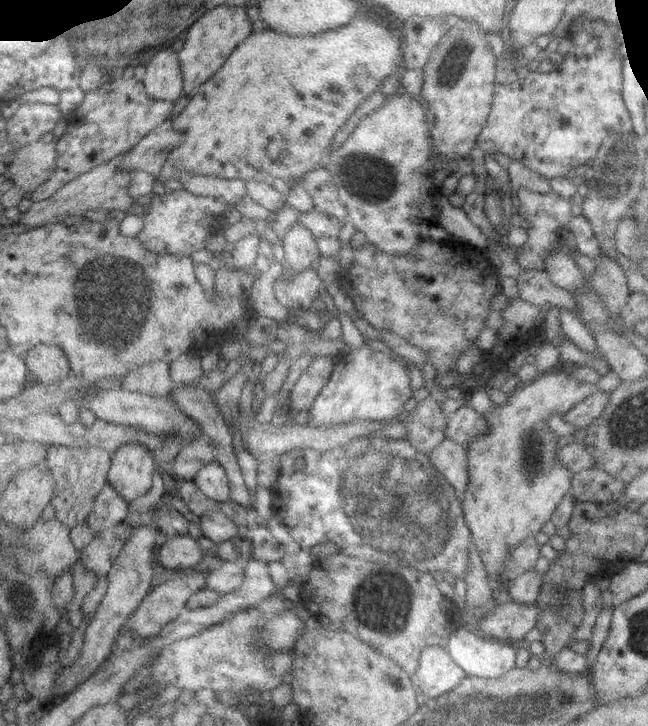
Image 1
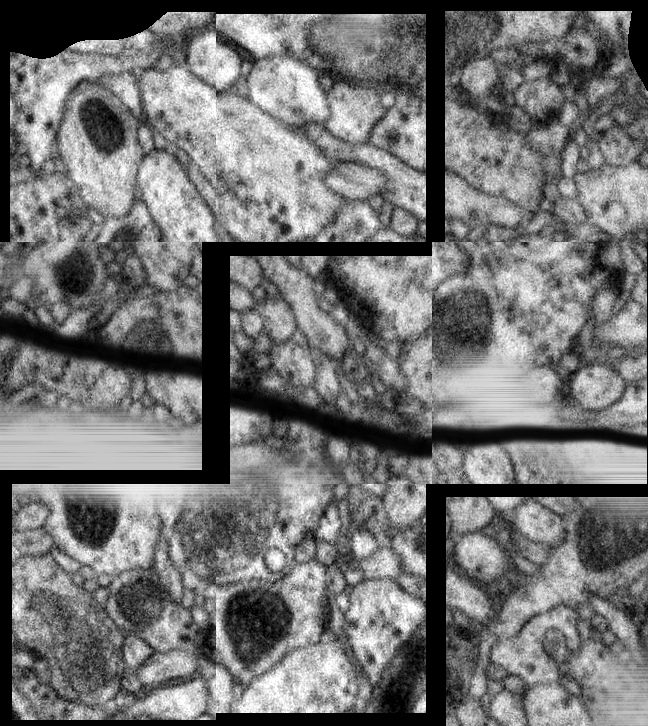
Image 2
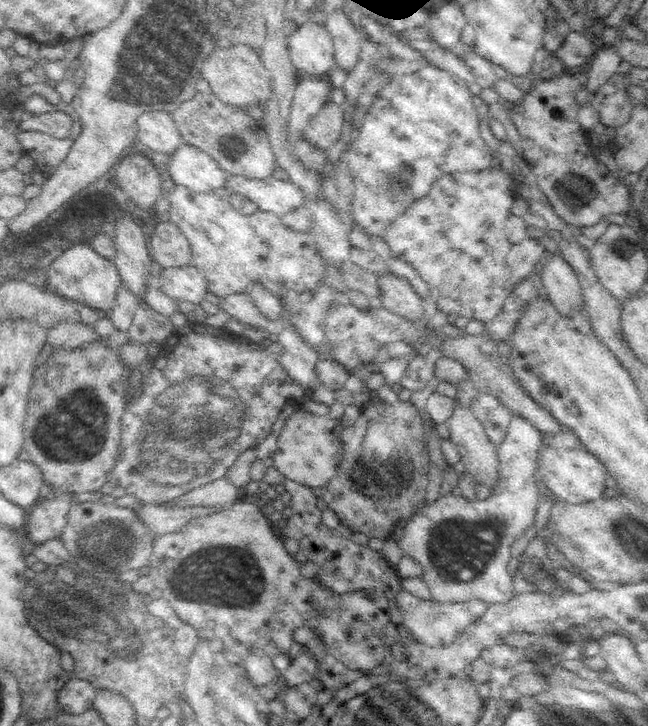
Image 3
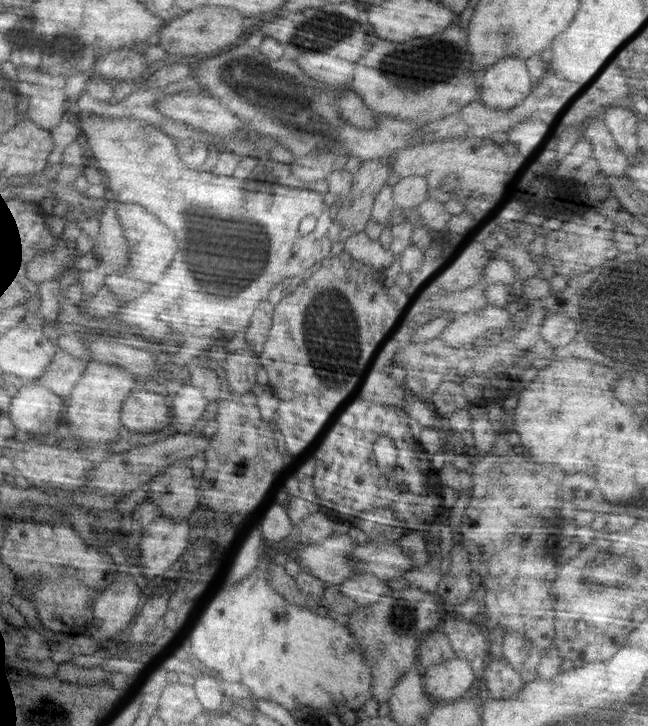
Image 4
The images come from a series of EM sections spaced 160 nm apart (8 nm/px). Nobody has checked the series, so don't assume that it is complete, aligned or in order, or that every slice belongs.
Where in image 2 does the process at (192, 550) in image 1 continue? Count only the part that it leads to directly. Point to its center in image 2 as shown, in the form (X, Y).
(477, 556)

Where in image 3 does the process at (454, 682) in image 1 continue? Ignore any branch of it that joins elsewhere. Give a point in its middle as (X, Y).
(18, 485)

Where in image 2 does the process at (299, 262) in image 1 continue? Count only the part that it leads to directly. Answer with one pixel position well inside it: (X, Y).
(277, 319)

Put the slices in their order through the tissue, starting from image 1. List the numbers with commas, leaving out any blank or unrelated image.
1, 2, 3, 4

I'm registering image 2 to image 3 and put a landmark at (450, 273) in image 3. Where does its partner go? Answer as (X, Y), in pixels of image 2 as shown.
(371, 294)

